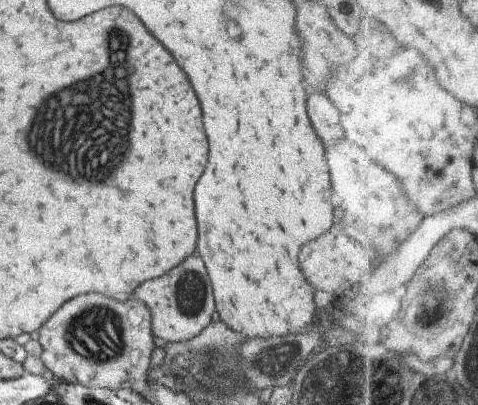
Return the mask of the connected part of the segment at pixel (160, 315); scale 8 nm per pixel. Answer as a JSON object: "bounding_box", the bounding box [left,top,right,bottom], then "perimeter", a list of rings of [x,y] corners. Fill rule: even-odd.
{"bounding_box":[134,255,214,343],"perimeter":[[[196,255],[188,257],[184,263],[180,263],[166,275],[141,283],[134,291],[134,297],[148,306],[153,335],[168,343],[182,343],[196,337],[210,325],[214,315],[214,297],[212,297],[210,277],[204,269],[204,261]]]}

